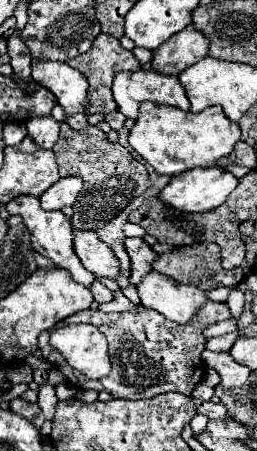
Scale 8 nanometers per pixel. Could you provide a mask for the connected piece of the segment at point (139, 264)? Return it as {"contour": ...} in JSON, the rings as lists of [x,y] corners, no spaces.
{"contour":[[[125,238],[125,248],[131,258],[129,280],[133,284],[137,284],[139,278],[143,278],[143,274],[147,274],[147,270],[151,270],[151,262],[157,258],[157,254],[141,238]]]}

